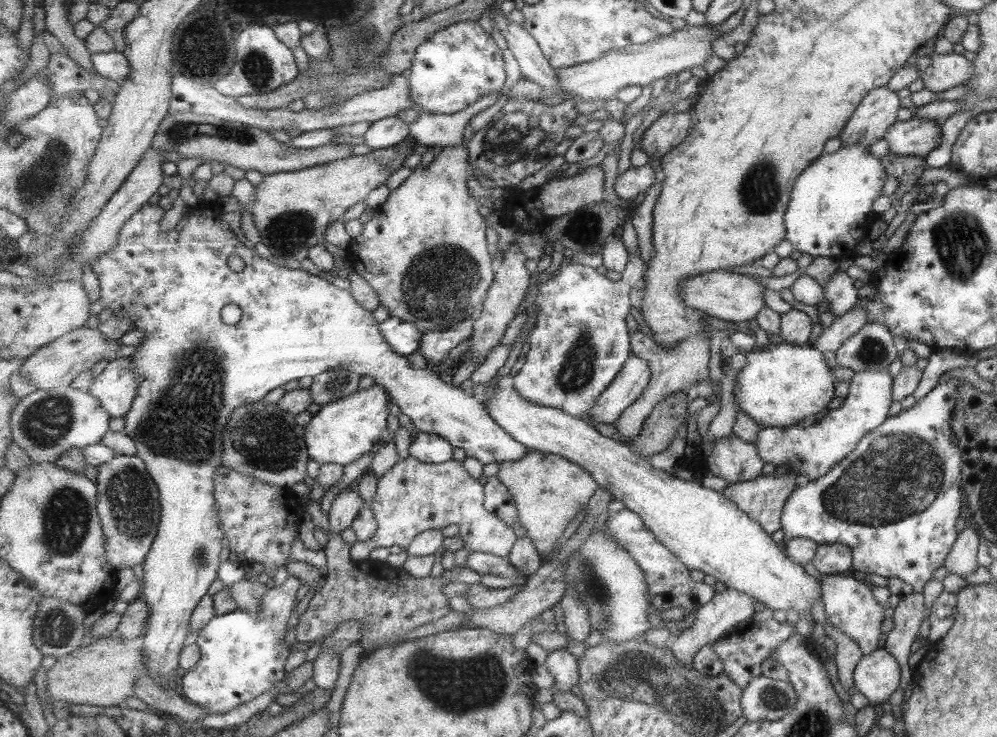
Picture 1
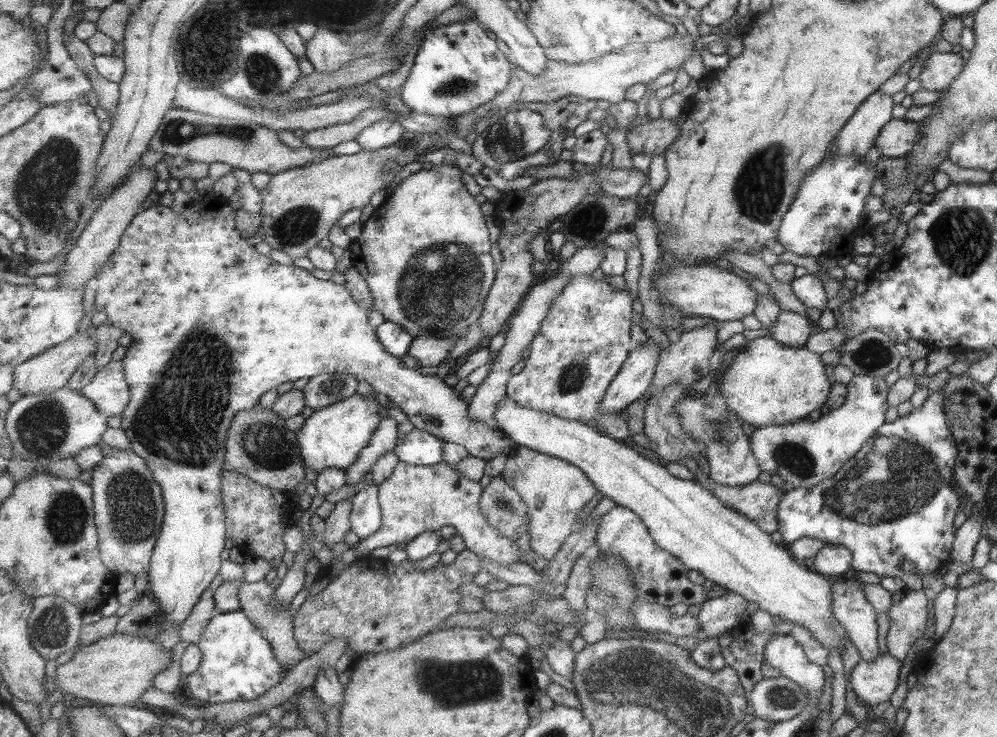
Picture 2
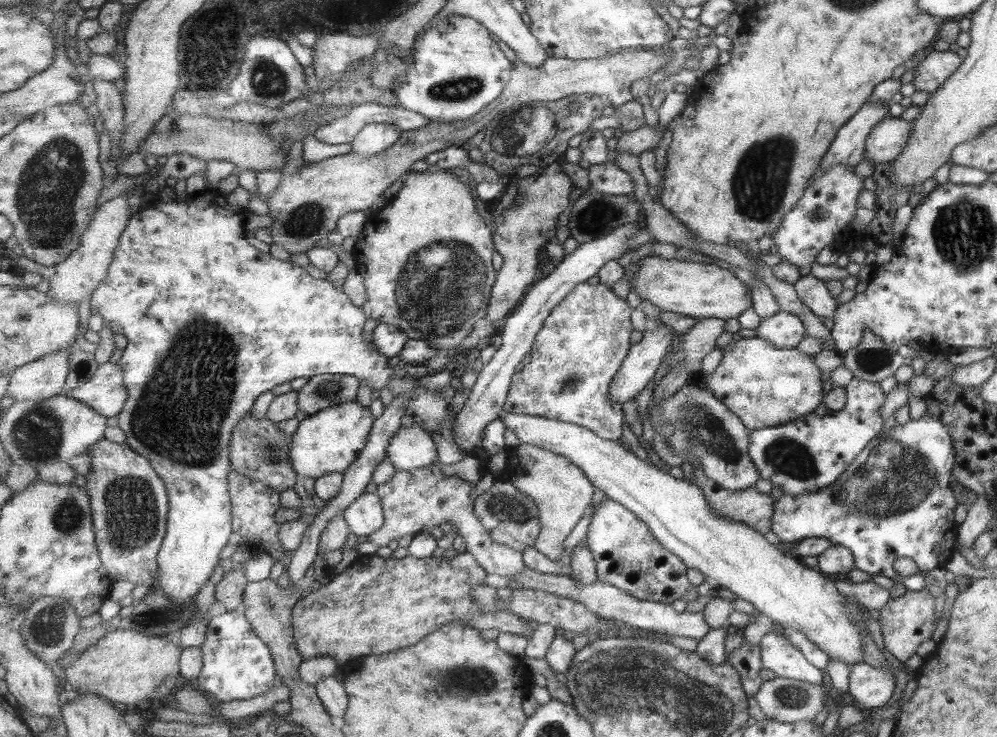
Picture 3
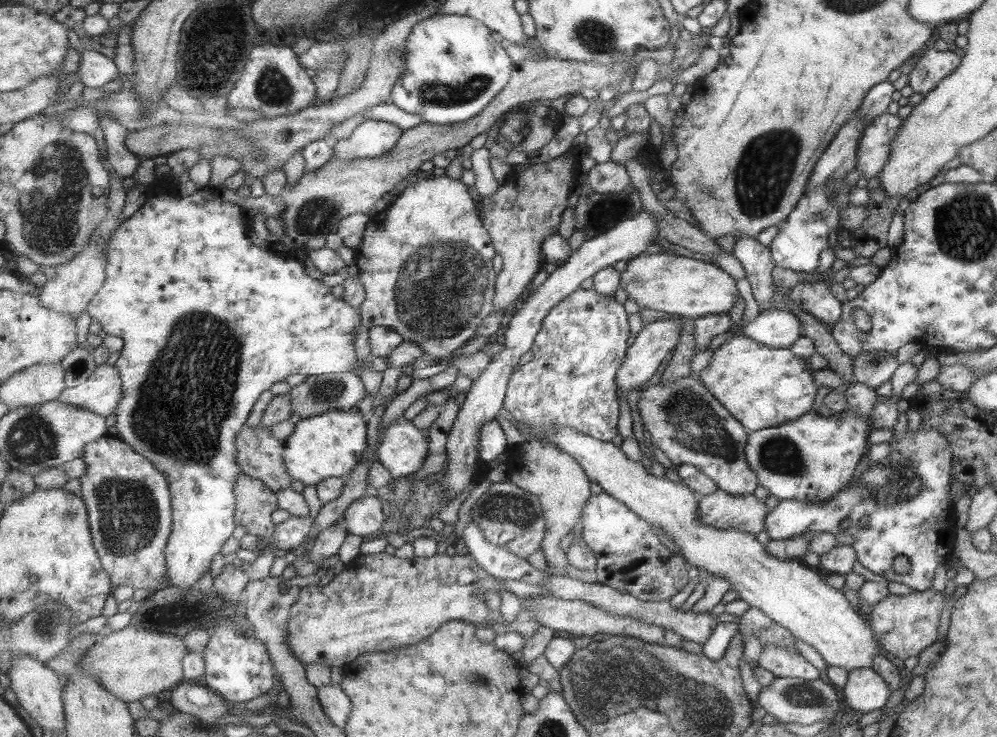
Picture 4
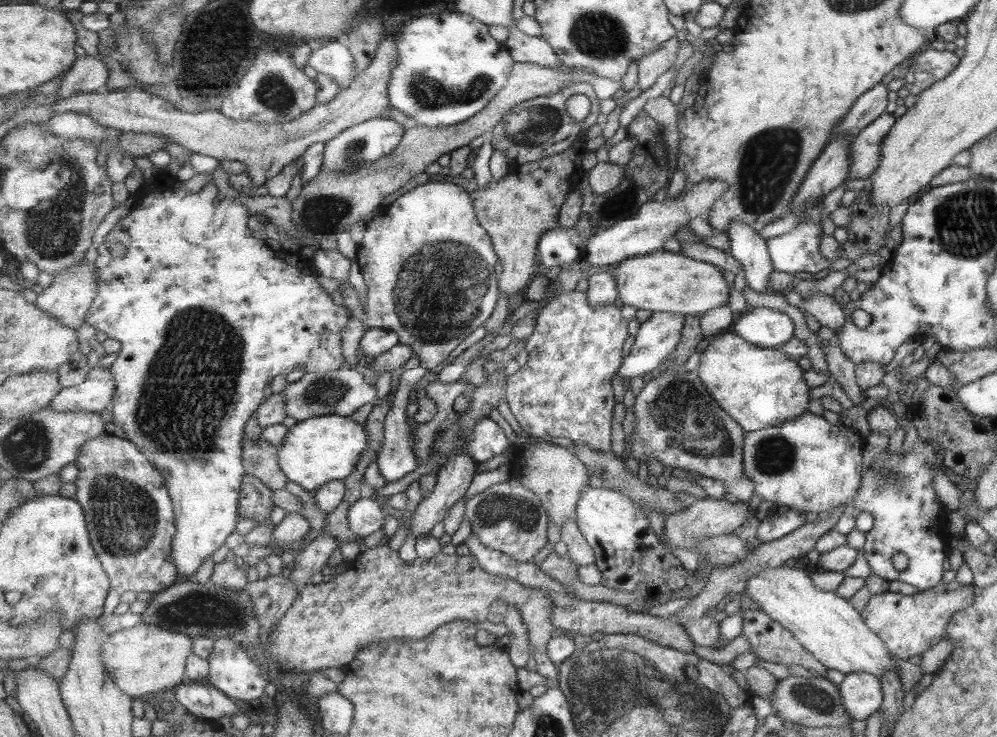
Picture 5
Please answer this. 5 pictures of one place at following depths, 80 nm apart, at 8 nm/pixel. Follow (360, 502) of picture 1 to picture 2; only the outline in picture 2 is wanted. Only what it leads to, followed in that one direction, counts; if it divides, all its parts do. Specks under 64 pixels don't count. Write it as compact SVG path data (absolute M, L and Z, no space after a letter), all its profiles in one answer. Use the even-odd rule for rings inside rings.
M351 498L339 501L326 518L322 541L328 548L344 543L347 532L352 531L352 508L353 503Z

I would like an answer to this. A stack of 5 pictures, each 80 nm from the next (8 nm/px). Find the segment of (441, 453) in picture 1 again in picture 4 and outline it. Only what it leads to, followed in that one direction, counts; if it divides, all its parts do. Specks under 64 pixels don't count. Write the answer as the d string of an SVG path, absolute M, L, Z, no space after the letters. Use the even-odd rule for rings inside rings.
M397 417L384 430L378 462L390 472L392 479L411 476L421 470L429 452L428 442L428 436L412 420Z

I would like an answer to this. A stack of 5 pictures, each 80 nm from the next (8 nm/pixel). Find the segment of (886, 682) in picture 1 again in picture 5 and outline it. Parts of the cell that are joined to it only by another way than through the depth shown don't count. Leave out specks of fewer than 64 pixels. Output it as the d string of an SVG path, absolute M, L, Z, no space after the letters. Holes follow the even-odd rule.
M870 673L846 674L838 685L843 708L852 719L865 720L882 704L881 683Z

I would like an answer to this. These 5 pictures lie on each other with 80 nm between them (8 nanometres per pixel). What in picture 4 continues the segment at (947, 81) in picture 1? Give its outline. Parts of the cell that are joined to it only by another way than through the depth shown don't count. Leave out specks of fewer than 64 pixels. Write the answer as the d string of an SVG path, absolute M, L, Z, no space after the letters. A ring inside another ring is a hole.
M924 50L914 68L908 73L907 84L915 94L927 94L937 83L950 75L961 62L953 52Z

